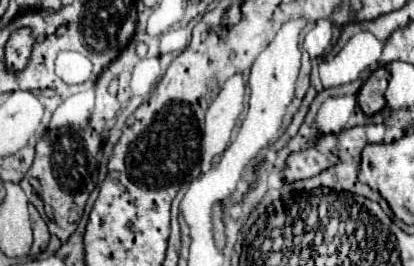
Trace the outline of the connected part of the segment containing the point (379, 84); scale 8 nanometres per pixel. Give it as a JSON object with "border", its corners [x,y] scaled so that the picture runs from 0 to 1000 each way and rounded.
{"border":[[[923,244],[884,297],[884,312],[865,342],[865,395],[879,417],[879,432],[903,432],[932,395],[928,372],[932,327],[937,327],[937,267]]]}

